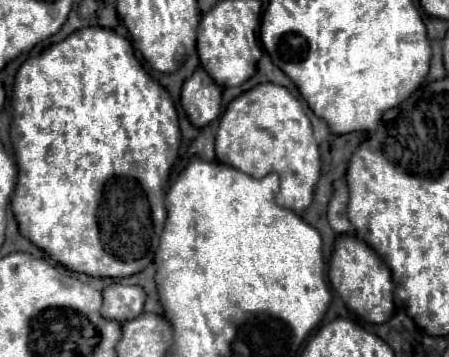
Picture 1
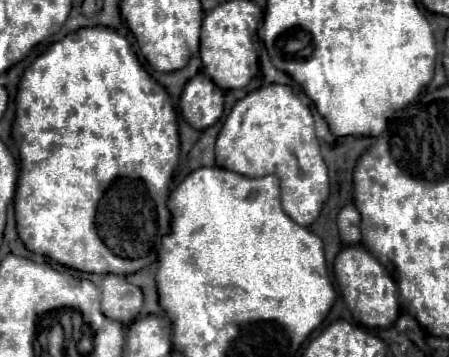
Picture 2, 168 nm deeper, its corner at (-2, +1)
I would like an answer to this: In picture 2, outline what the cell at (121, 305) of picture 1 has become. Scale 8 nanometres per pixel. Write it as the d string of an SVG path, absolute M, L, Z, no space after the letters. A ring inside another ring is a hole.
M106 274L102 282L102 312L110 320L130 324L142 308L142 290L128 284L124 276Z

